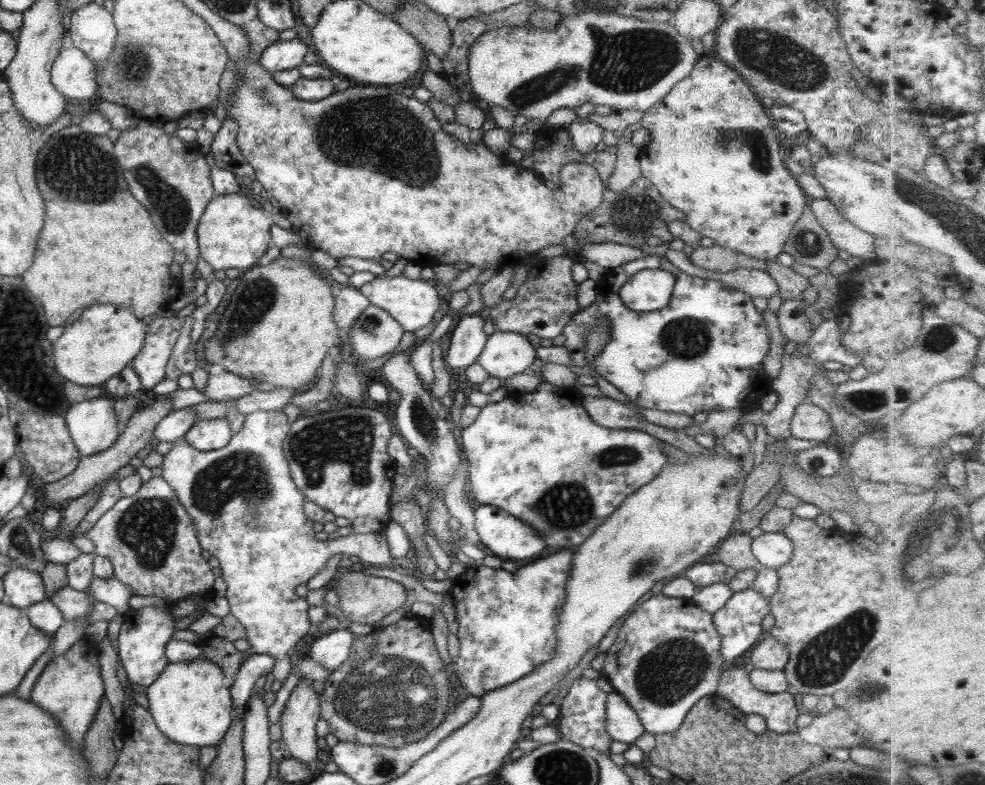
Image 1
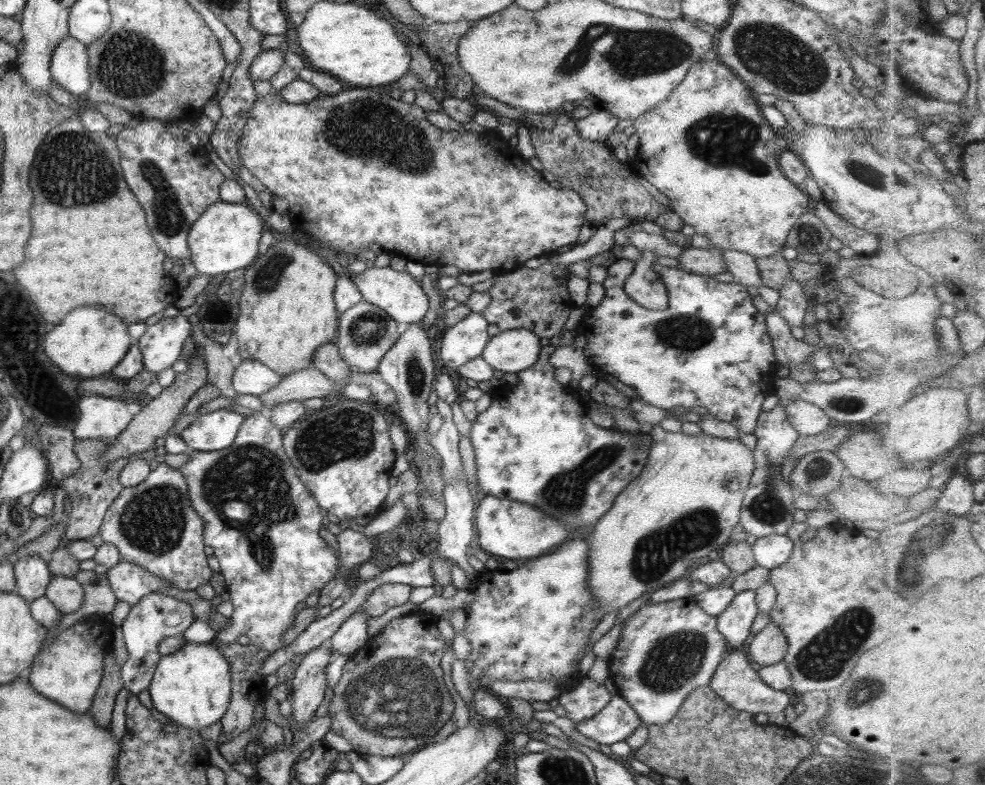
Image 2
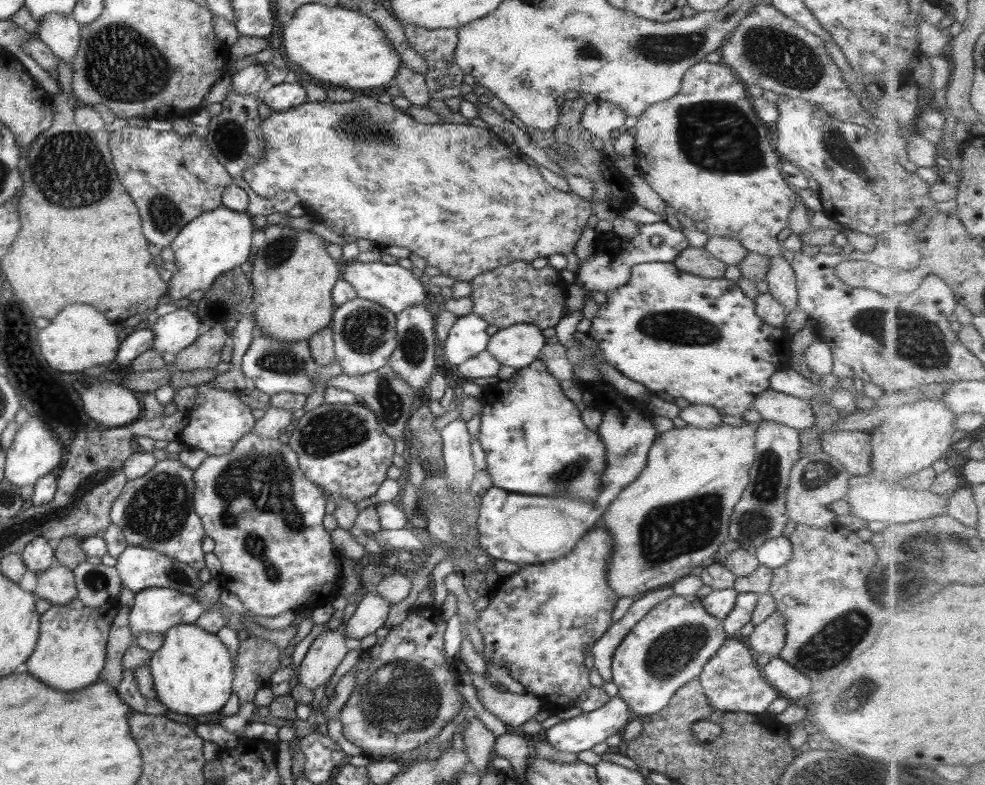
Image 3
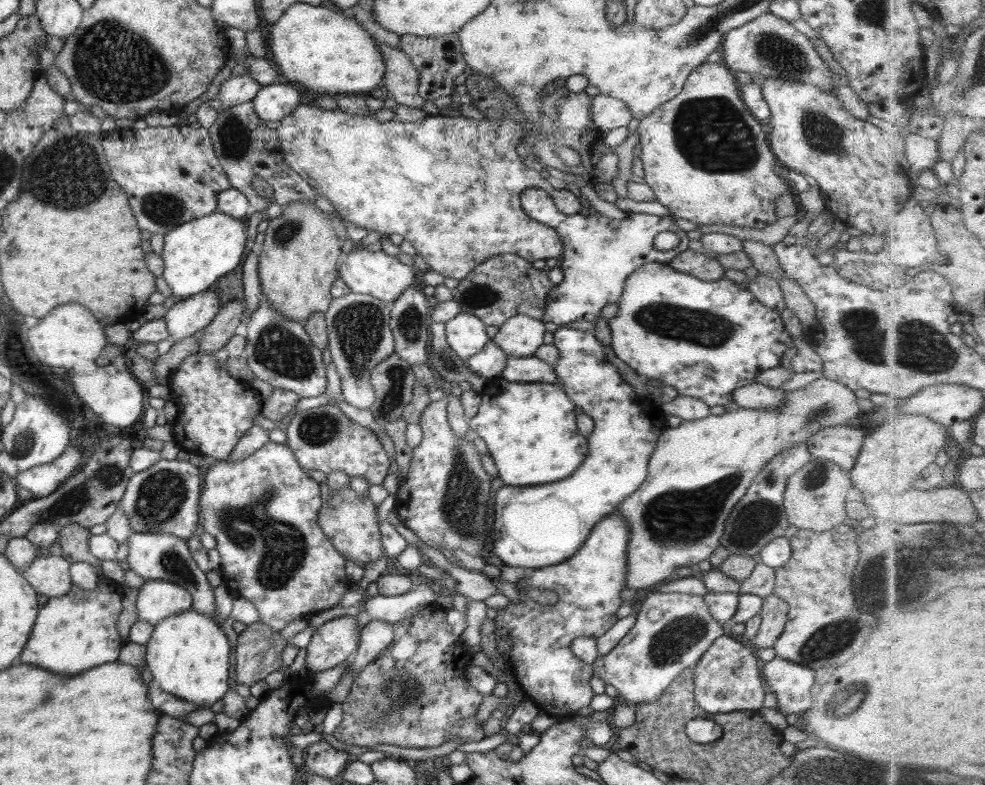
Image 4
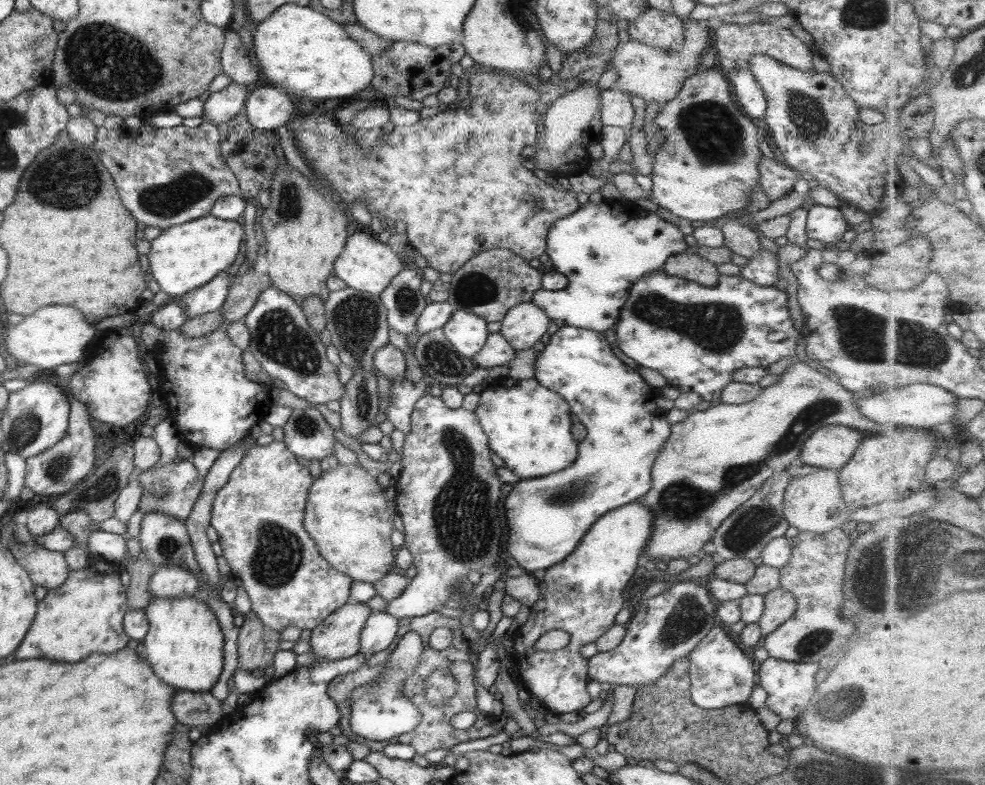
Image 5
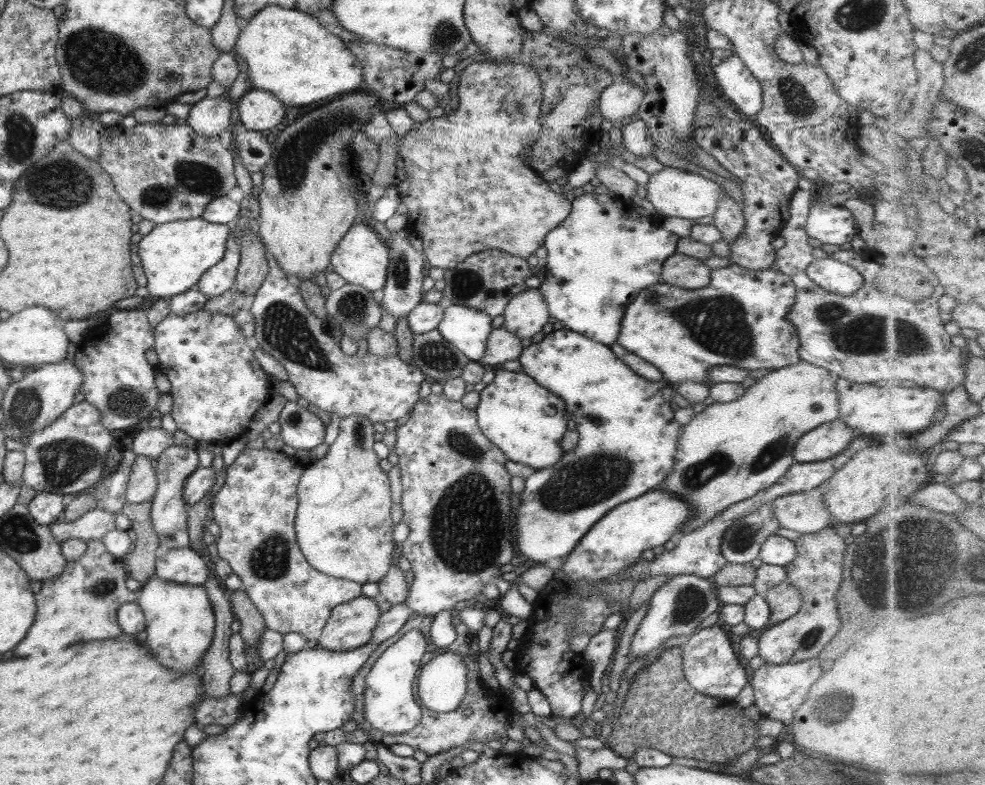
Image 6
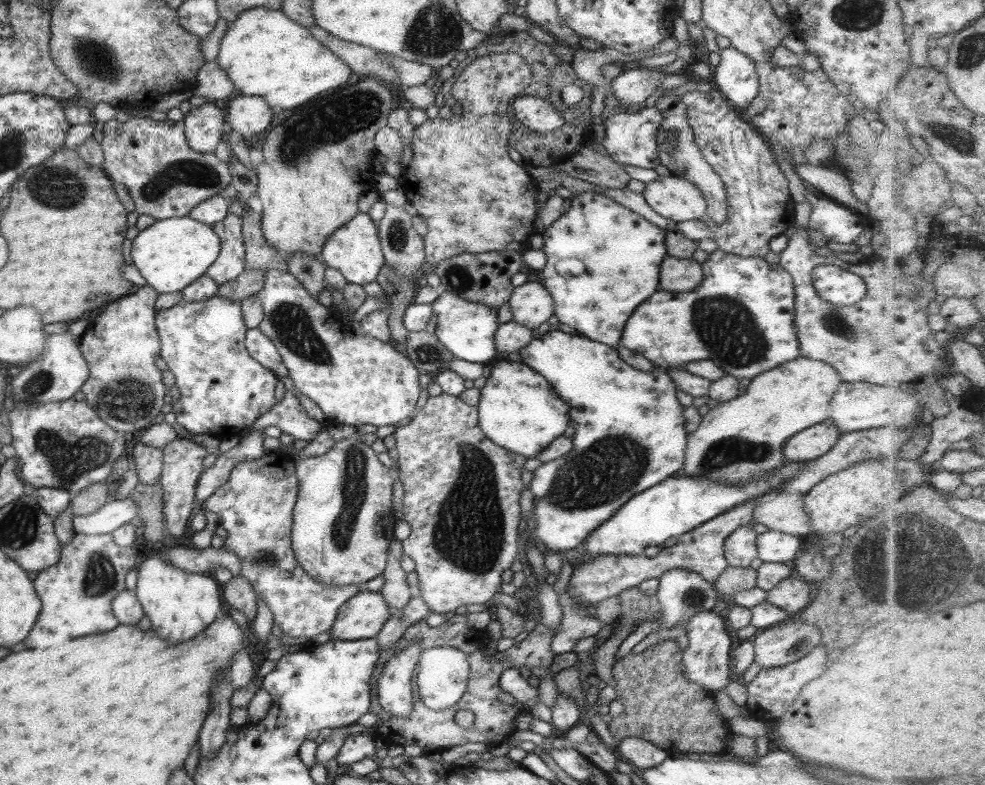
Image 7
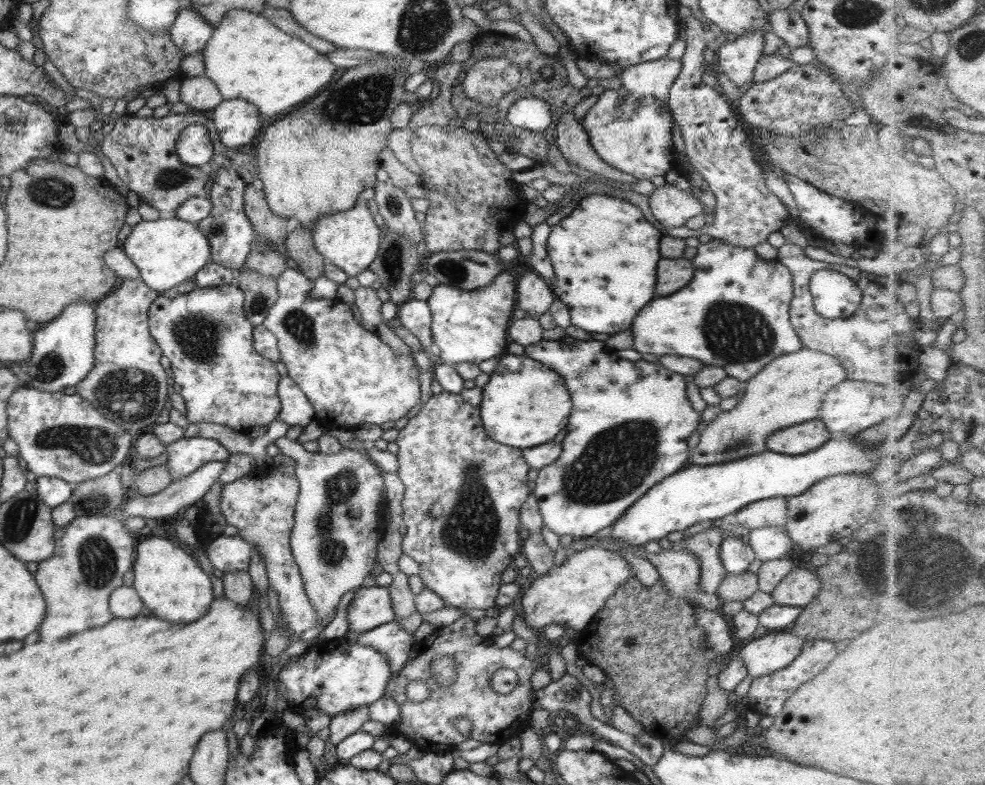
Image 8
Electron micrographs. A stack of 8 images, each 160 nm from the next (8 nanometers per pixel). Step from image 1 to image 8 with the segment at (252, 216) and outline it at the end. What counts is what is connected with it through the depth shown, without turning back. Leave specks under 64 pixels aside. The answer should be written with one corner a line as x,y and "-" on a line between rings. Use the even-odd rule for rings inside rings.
161,215
156,220
136,223
123,240
122,251
138,268
138,277
157,293
166,292
182,280
193,277
205,263
210,262
207,238
194,224
174,216

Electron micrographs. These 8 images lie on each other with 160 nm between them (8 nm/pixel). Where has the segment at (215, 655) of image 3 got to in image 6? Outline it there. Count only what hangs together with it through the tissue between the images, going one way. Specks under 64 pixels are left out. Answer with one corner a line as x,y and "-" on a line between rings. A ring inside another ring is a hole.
151,575
135,600
144,616
145,644
155,659
170,671
188,673
200,666
200,658
211,642
214,612
203,585
177,584

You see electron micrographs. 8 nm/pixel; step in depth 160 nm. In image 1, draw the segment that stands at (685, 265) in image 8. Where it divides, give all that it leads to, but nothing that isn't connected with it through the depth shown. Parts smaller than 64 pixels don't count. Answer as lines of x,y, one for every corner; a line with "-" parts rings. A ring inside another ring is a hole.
715,244
709,248
697,247
690,252
688,258
693,266
711,270
711,272
726,273
741,267
764,271
764,260
749,258
744,254

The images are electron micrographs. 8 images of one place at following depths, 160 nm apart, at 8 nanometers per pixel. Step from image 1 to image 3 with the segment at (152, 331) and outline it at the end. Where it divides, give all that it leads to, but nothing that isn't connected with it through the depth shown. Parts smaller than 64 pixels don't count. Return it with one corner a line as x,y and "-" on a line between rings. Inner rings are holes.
179,307
158,317
149,329
154,334
151,349
155,349
161,356
165,351
176,355
187,348
200,335
202,326
191,308

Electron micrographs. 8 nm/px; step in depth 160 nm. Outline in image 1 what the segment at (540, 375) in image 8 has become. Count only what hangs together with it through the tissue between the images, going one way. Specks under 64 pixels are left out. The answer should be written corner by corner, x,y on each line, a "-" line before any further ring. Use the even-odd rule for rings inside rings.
541,381
540,384
529,392
529,394
517,394
517,396
508,396
499,400
498,402
488,403
480,408
478,416
475,421
458,433
459,448
465,453
465,460
467,460
467,481
470,486
470,493
474,500
474,505
488,504
497,508
502,508
508,515
514,516
523,523
527,523
533,530
537,532
537,536
541,536
541,540
545,542
545,547
549,548
577,548
581,545
597,528
597,525
601,525
602,522
621,504
621,501
628,497
634,490
637,490
640,486
647,484
653,480
661,468
665,468
667,459
665,455
659,451
659,445
665,443
663,441
640,432
634,429
607,429
601,427
589,420
587,412
583,408
573,408
569,396
561,396
562,390
557,392
549,392
548,382

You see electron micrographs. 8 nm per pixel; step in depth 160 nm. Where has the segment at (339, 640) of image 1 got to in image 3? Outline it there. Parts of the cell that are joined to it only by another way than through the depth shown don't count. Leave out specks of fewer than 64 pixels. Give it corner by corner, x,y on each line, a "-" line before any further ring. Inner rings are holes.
377,593
361,594
355,611
342,629
348,642
353,645
363,636
374,634
379,627
383,627
391,605

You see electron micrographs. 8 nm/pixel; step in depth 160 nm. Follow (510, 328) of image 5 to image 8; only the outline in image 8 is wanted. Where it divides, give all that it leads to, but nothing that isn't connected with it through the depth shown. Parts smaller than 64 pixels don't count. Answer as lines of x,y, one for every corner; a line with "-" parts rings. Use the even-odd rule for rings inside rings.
523,270
523,274
516,280
516,304
526,312
526,316
537,318
545,312
554,300
551,286
532,270

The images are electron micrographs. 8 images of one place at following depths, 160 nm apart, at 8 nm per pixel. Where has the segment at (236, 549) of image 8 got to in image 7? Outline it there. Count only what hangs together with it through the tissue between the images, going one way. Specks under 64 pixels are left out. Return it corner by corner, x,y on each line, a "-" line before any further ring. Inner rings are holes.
223,545
220,548
205,549
165,548
160,553
171,566
175,565
185,572
203,574
207,570
221,566
229,570
231,577
237,577
240,574
238,556
223,548

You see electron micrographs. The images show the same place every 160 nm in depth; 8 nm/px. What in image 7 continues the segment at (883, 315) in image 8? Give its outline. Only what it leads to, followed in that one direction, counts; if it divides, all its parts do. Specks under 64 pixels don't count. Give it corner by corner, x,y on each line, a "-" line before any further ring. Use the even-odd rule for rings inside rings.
795,228
797,232
792,238
787,238
785,248
779,253
779,261
777,264
785,269
792,278
794,288
794,306
792,326
795,328
796,339
798,340
800,356
806,359
818,360
829,364
839,374
843,383
867,382
869,384
877,384
877,386
887,386
889,382
895,382
894,386
901,387
901,382
909,385
915,385
919,382
919,374
921,376
931,376
931,378
939,378
943,380
947,368
947,352
949,352
945,342
937,342
935,340
935,332
929,326
929,310
927,306
931,304
937,296
937,292
931,285
925,286
923,292
917,298
899,298
897,289
894,292
883,290
883,284
890,284
894,281
897,284
899,276
890,274
883,276
881,272
881,264
861,264
854,258
846,258
837,255
832,257
821,257
815,255
809,249
809,241
805,235
805,229
-
820,264
833,264
843,270
848,270
857,276
860,276
866,284
866,295
851,306
833,306
824,300
819,299
815,290
811,286
811,270

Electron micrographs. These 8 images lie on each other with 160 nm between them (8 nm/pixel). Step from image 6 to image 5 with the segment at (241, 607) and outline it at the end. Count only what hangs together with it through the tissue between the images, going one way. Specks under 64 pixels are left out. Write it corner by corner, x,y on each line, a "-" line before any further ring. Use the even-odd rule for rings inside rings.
253,611
246,612
238,628
238,674
248,675
255,668
263,670
271,664
279,639
279,632
265,626

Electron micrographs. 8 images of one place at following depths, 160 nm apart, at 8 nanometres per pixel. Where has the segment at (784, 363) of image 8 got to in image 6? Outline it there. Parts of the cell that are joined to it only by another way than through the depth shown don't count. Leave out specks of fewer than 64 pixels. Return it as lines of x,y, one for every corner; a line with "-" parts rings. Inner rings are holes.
799,362
795,364
790,364
789,366
778,368
768,372
763,375
762,378
756,379
756,383
749,386
743,391
743,396
737,398
727,403
713,403
706,406
699,414
694,414
693,418
689,423
681,428
681,435
677,440
676,451
674,454
675,466
673,466
673,471
667,475
667,478
663,479
661,482
661,488
665,492
669,492
670,495
678,496
678,499
683,499
692,510
692,516
690,520
684,524
684,527
680,532
678,532
677,537
683,536
683,533
692,531
693,529
698,529
701,525
704,525
707,520
713,518
717,512
721,512
724,508
730,506
730,504
751,498
755,493
775,484
777,480
780,480
781,476
787,472
787,470
794,464
794,458
792,457
792,448
796,444
797,440
817,428
821,424
831,422
838,419
839,416
839,402
837,401
837,391
835,386
837,376
830,373
824,368
819,368
814,364
809,364
808,362

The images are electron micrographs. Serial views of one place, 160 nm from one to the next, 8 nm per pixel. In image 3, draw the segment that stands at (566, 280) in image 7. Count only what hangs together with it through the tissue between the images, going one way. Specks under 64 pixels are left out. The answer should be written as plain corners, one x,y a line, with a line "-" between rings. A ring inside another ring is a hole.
658,221
650,224
637,224
632,235
615,235
613,232
600,236
595,249
587,259
578,262
577,270
574,272
575,280
566,284
566,297
562,314
570,314
583,308
583,300
593,296
593,292
606,294
607,291
619,288
629,280
630,268
634,264
644,262
672,263
675,257
688,246
687,239
682,231
672,227
669,222
-
651,236
661,236
661,246
651,246

